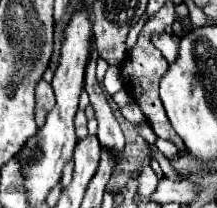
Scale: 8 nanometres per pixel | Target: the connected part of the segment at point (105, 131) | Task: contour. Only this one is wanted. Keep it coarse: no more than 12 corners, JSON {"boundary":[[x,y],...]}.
{"boundary":[[93,48],[85,74],[101,146],[121,154],[123,132],[115,120],[101,84],[95,78]]}

